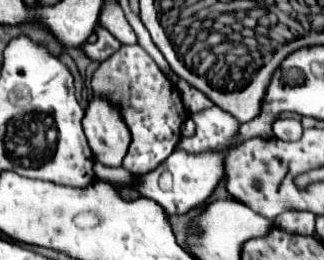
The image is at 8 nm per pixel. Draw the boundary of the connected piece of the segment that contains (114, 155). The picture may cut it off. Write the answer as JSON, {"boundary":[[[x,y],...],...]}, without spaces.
{"boundary":[[[125,122],[123,126],[87,126],[85,136],[97,162],[105,166],[121,166],[121,160],[125,158],[131,142]]]}

